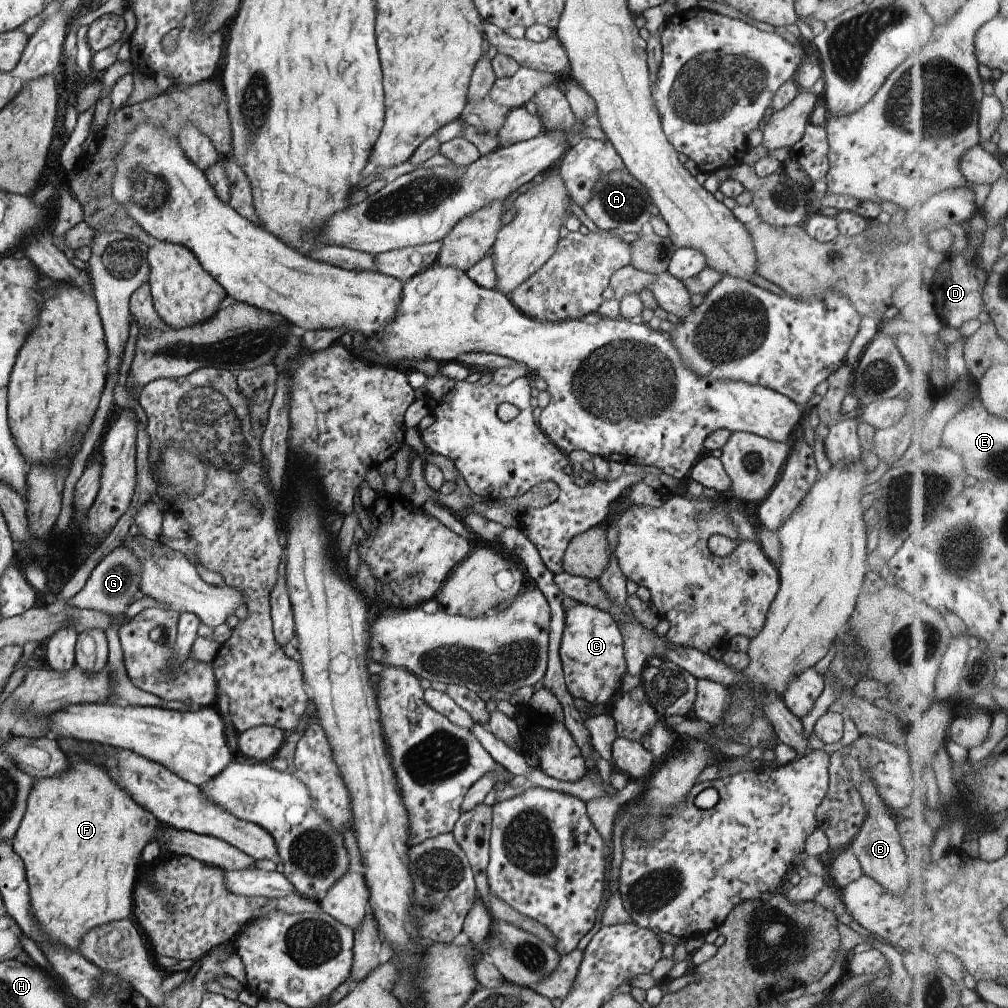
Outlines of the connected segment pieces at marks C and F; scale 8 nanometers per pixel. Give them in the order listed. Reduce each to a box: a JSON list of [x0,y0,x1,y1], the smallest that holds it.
[[559,603,627,704],[12,754,258,949]]

